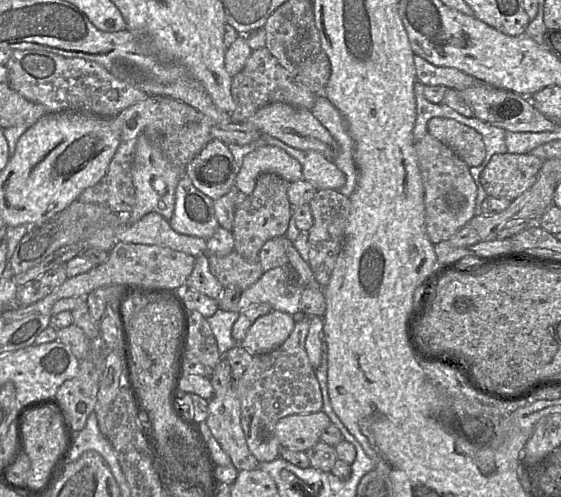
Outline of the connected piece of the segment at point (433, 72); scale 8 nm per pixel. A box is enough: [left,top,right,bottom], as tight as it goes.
[413,54,487,91]

